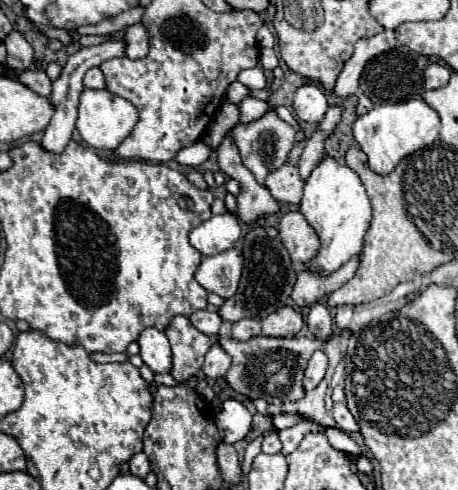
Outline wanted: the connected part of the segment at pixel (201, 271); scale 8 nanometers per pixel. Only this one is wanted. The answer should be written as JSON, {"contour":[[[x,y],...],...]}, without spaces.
{"contour":[[[228,249],[214,257],[204,257],[196,271],[196,279],[206,291],[228,299],[238,289],[242,265],[244,265],[242,251]]]}

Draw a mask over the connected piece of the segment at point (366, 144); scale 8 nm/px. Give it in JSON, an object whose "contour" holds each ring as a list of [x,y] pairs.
{"contour":[[[412,99],[394,105],[376,105],[356,119],[352,131],[358,147],[368,155],[370,169],[378,175],[388,175],[404,157],[434,143],[440,133],[440,117],[424,99]]]}

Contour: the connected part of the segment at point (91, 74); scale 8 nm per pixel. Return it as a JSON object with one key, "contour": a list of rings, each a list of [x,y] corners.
{"contour":[[[92,67],[86,71],[84,85],[88,89],[104,89],[104,73],[100,71],[100,67]]]}

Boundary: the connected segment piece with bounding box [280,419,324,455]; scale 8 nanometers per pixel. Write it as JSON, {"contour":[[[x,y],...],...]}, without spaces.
{"contour":[[[300,419],[294,427],[290,427],[290,429],[284,429],[284,431],[280,431],[280,441],[282,441],[282,453],[286,455],[286,453],[292,453],[298,445],[300,445],[300,441],[304,439],[304,435],[306,433],[310,433],[310,431],[324,431],[320,425],[316,425],[314,421],[308,421],[308,419]]]}

